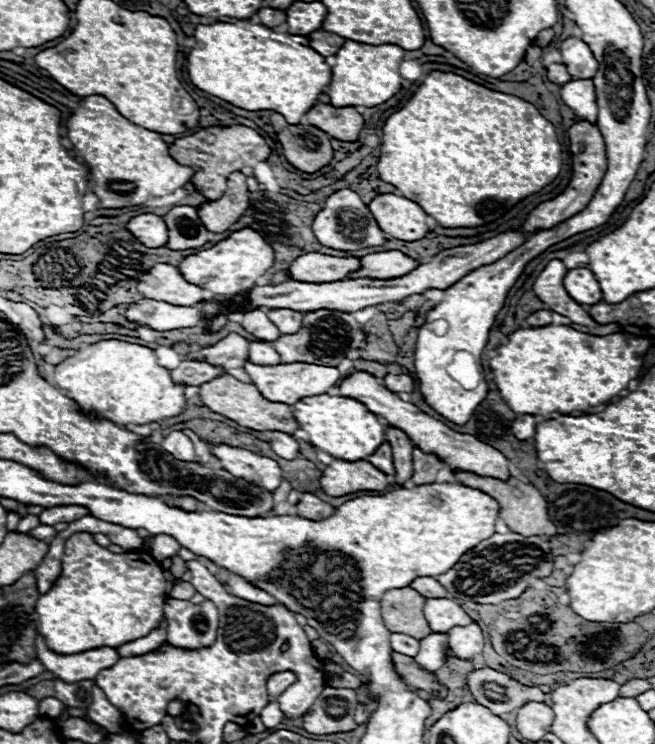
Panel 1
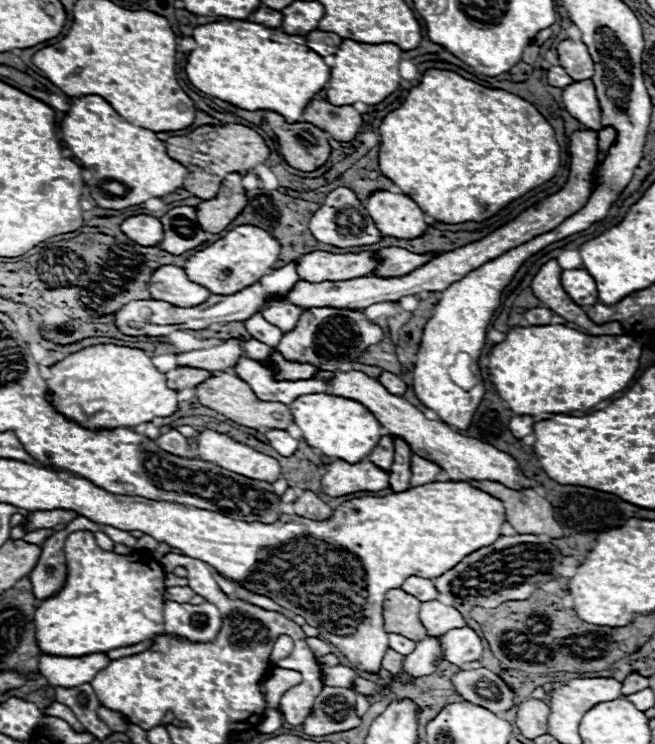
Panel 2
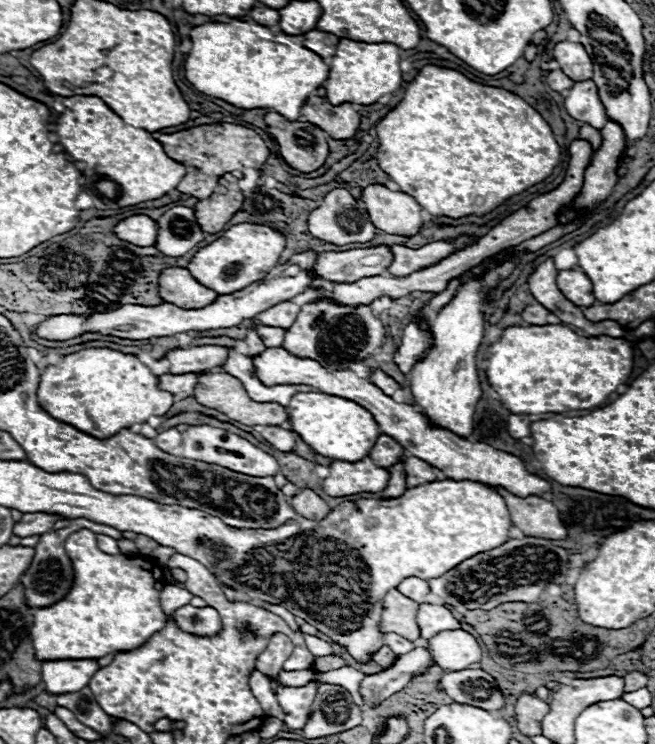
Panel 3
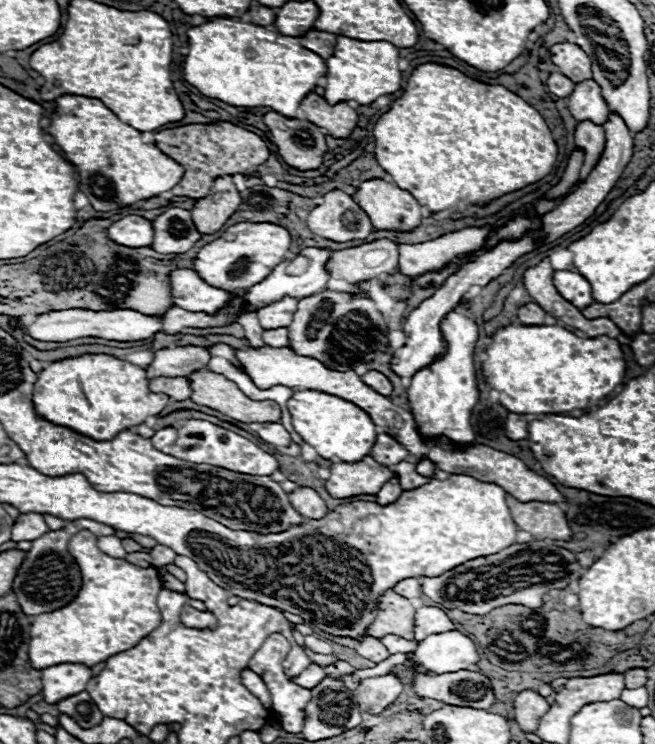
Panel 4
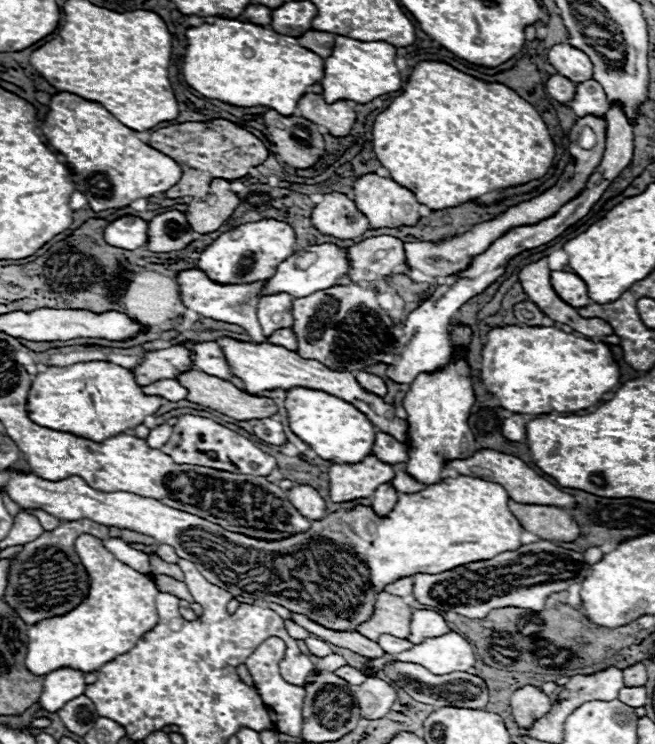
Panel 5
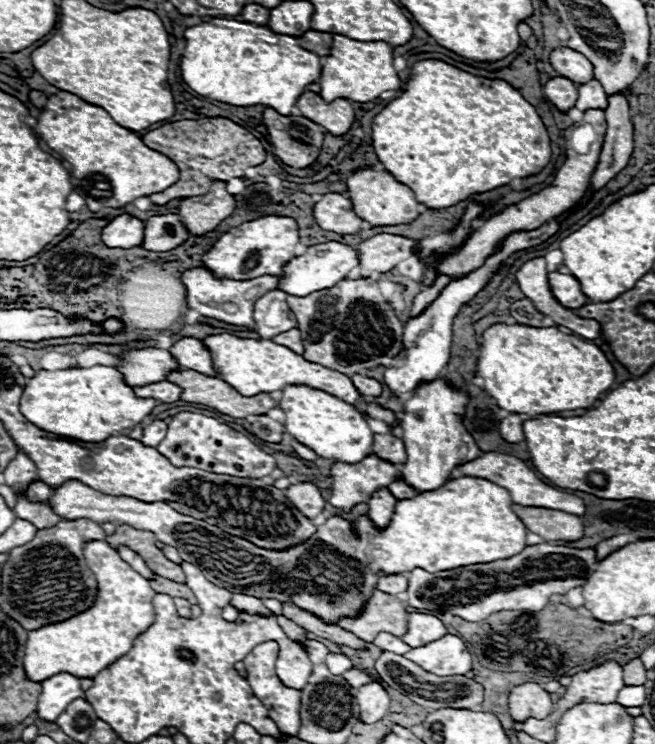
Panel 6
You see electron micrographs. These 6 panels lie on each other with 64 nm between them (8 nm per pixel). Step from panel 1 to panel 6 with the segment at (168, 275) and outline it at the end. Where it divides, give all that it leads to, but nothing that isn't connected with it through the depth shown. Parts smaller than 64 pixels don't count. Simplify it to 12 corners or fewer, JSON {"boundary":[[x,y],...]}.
{"boundary":[[182,274],[186,302],[202,316],[254,326],[252,306],[280,276],[216,278]]}

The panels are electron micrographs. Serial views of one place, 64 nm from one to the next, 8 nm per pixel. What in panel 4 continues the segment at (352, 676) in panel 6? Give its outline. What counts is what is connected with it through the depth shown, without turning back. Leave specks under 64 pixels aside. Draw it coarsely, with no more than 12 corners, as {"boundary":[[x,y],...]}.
{"boundary":[[338,660],[334,666],[324,672],[330,676],[346,676],[354,674],[348,662]]}

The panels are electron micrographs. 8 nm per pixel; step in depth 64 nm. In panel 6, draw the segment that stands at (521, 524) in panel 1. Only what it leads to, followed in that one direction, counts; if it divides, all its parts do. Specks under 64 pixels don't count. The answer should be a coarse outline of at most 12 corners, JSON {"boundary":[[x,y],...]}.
{"boundary":[[512,508],[530,532],[546,540],[584,536],[578,516],[560,510]]}

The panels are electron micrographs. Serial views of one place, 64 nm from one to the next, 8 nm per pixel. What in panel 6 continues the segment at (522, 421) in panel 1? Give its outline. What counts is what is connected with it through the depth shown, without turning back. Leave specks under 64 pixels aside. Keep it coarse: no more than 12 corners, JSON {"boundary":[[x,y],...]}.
{"boundary":[[518,414],[500,420],[498,432],[510,442],[524,440],[522,420]]}

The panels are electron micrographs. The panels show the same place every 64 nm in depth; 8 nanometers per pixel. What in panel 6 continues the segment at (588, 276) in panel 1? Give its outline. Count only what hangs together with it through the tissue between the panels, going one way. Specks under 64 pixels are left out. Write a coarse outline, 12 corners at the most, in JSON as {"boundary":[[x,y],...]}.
{"boundary":[[550,272],[552,296],[566,308],[590,302],[574,276]]}

